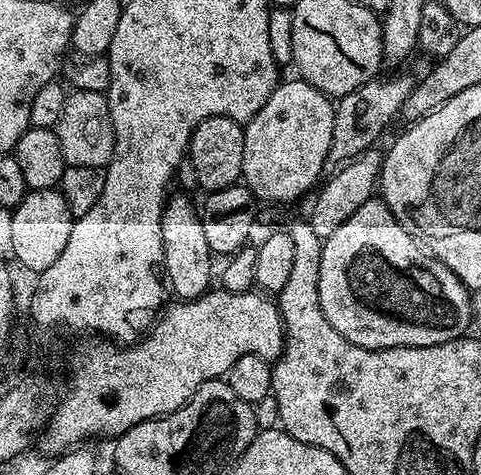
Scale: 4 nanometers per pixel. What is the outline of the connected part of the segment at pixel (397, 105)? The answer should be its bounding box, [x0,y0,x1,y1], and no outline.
[323,76,413,176]

